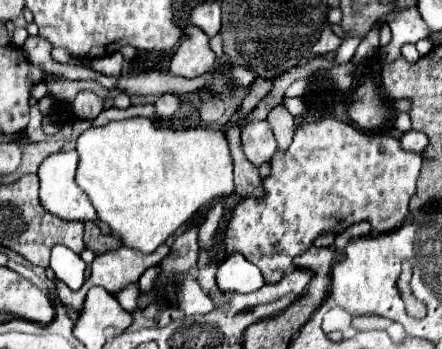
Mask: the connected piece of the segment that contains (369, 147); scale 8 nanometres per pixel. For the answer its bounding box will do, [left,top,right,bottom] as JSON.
[226,118,422,284]

